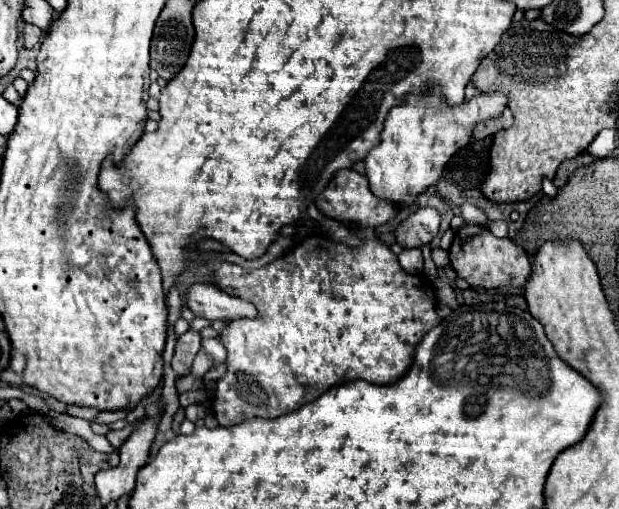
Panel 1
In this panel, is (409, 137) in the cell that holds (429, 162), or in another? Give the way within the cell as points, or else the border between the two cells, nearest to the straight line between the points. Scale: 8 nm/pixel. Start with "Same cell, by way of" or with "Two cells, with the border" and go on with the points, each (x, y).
Same cell, by way of (410, 157)

